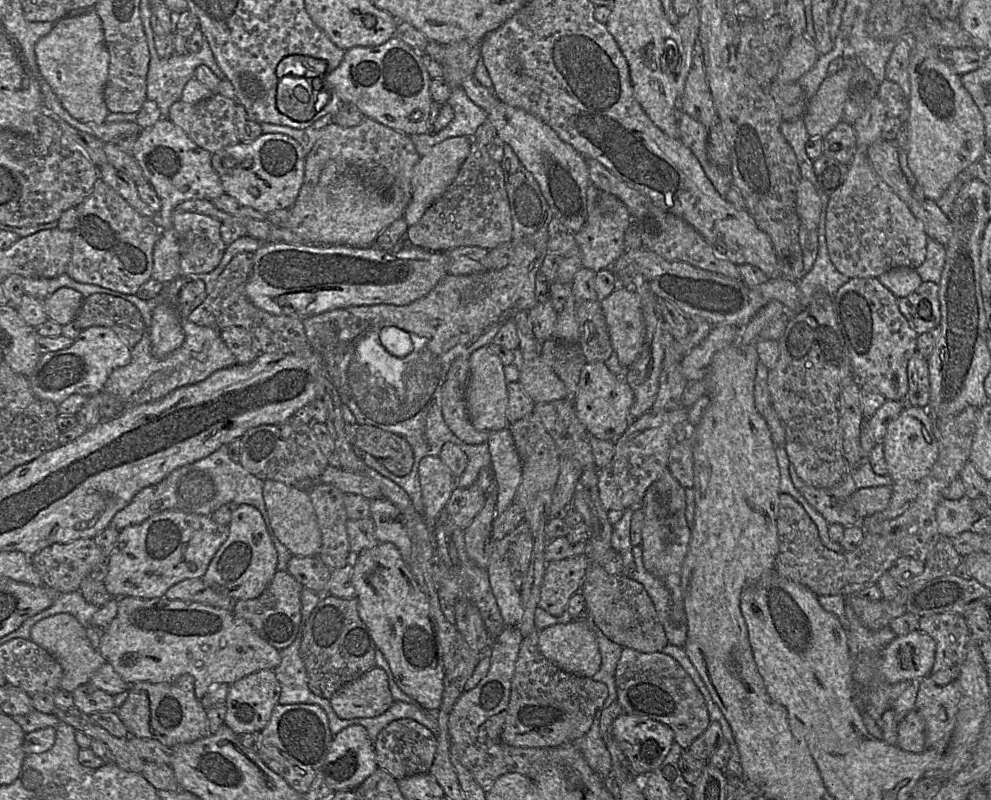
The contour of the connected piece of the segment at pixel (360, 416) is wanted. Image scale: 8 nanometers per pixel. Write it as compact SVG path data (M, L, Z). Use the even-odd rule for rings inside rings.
M508 144L503 146L503 158L500 164L504 174L513 228L511 240L513 257L507 266L498 270L470 275L447 274L428 294L404 306L393 304L349 306L302 319L305 335L311 348L322 358L325 374L336 387L342 404L347 405L355 416L355 424L375 426L392 432L405 438L410 444L414 462L410 473L403 477L391 473L370 454L361 451L358 451L358 454L367 466L402 488L421 515L423 515L424 507L419 480L419 465L424 457L439 456L442 446L447 442L460 446L468 457L468 463L464 472L454 478L455 488L470 487L477 481L479 471L484 467L491 466L488 441L477 445L466 444L452 433L443 419L442 386L451 364L457 358L469 358L478 348L488 346L508 320L512 320L520 311L529 311L537 303L535 279L548 254L547 242L550 238L548 225L553 218L553 213L539 184ZM388 326L395 326L410 334L413 349L408 355L396 357L383 347L379 339L379 332Z

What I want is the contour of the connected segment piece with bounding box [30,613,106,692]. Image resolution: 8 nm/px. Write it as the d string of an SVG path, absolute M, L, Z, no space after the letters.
M60 613L40 620L33 625L30 634L30 639L61 665L63 676L60 688L67 692L73 692L77 687L89 683L92 674L106 662L99 650L91 645L86 629L69 613Z

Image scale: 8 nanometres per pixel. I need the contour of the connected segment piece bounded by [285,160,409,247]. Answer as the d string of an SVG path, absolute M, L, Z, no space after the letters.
M330 160L324 166L316 185L303 184L301 187L290 208L285 228L307 244L371 246L386 227L403 217L408 203L409 191L407 196L403 191L395 191L391 199L370 194L345 164Z

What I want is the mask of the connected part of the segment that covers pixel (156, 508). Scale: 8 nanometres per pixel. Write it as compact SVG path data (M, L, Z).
M222 445L209 456L179 467L168 474L161 482L139 491L126 507L114 515L109 527L120 531L127 526L140 524L155 514L171 509L210 516L222 505L228 503L252 505L260 511L268 534L277 550L277 570L287 571L287 563L292 554L277 539L271 528L263 499L263 482L244 469L240 463L232 461L228 455L227 445Z

